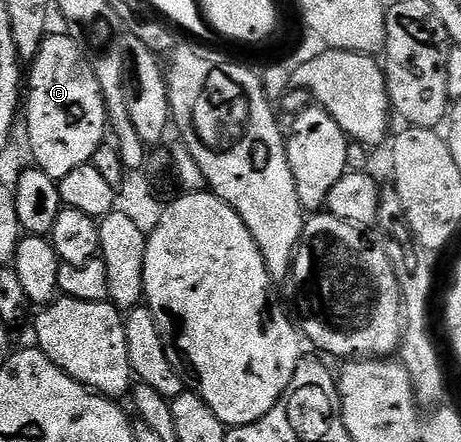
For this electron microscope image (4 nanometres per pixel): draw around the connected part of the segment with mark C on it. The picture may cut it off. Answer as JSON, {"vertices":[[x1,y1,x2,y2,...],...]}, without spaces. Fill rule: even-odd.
{"vertices":[[64,31,46,36,28,69,29,90,23,93,23,117,25,113,29,153,33,156,32,164,58,182,63,175,75,171,75,167,90,164,106,140,105,100,99,79,85,61,85,54]]}

